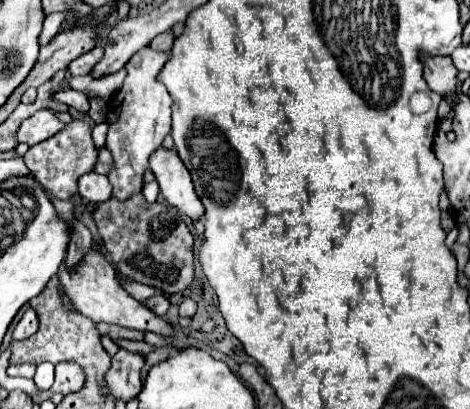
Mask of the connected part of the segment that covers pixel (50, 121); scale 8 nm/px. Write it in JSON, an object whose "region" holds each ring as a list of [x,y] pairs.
{"region":[[[37,111],[33,117],[29,117],[21,123],[17,137],[19,137],[19,141],[23,141],[27,145],[37,145],[37,143],[57,135],[57,131],[61,131],[63,127],[65,127],[65,123],[61,123],[53,111]]]}

